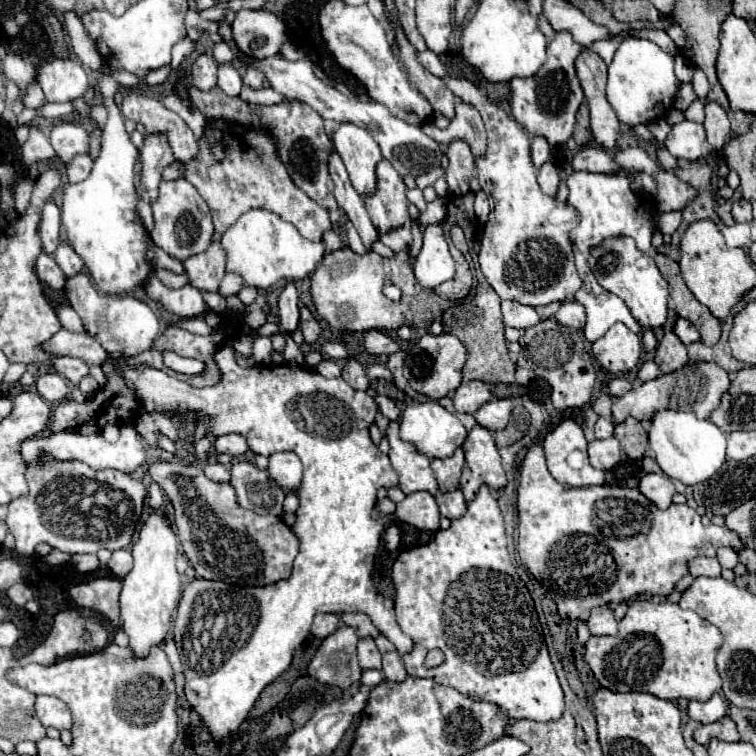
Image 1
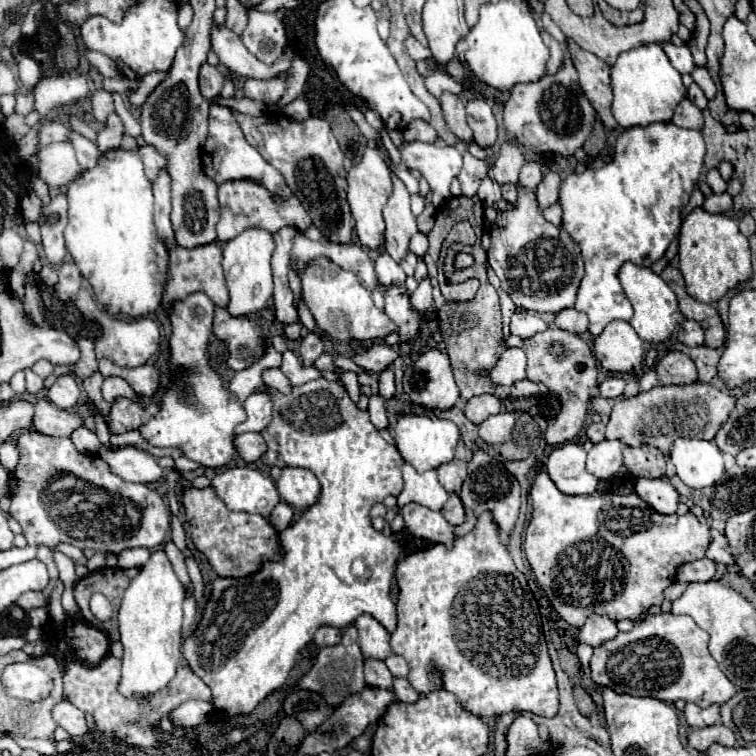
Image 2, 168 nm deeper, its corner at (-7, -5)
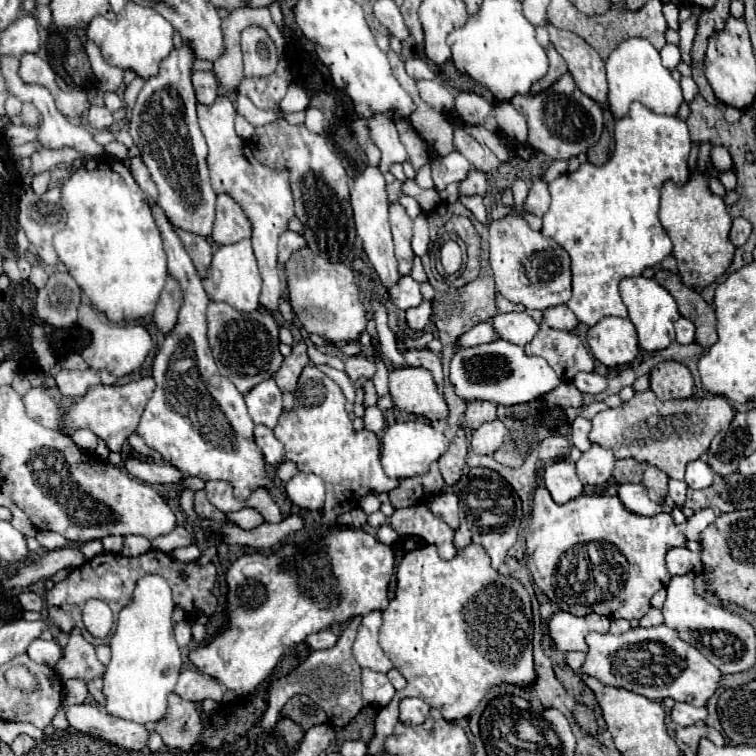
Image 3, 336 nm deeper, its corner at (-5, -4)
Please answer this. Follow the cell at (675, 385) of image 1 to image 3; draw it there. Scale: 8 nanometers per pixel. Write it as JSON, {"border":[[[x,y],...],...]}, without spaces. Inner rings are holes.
{"border":[[[649,389],[645,393],[635,393],[633,399],[621,403],[619,407],[597,413],[591,419],[593,427],[589,433],[589,441],[611,449],[615,459],[633,457],[641,463],[655,465],[671,479],[681,481],[685,475],[685,467],[707,453],[711,439],[719,431],[725,431],[733,417],[735,411],[721,395],[709,395],[703,399],[691,397],[659,401]]]}

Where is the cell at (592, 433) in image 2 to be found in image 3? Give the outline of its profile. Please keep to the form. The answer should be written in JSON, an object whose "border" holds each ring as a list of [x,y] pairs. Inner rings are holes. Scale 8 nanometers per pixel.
{"border":[[[575,417],[575,421],[571,423],[571,441],[579,451],[587,451],[591,447],[589,443],[589,431],[591,431],[591,421],[583,419],[583,417]]]}

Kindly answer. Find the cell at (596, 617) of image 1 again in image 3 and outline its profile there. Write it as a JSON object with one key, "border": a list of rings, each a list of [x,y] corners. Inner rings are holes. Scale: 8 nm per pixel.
{"border":[[[557,611],[549,619],[549,635],[559,651],[583,651],[587,653],[585,635],[597,631],[597,633],[609,633],[609,619],[597,613],[589,613],[583,617],[575,617],[567,611]]]}

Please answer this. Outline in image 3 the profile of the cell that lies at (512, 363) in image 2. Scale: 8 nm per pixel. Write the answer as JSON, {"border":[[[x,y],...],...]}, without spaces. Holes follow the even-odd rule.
{"border":[[[491,341],[477,347],[459,349],[449,365],[449,381],[463,401],[491,401],[495,405],[517,405],[535,401],[551,393],[561,381],[557,373],[549,367],[549,363],[541,357],[527,357],[521,347],[505,343],[505,341]]]}

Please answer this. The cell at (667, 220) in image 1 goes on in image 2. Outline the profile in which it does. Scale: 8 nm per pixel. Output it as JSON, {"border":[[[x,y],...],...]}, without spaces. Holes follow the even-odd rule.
{"border":[[[727,192],[721,194],[721,196],[711,194],[711,200],[707,198],[703,202],[703,210],[711,212],[711,214],[727,214],[731,208],[733,208],[733,198]]]}

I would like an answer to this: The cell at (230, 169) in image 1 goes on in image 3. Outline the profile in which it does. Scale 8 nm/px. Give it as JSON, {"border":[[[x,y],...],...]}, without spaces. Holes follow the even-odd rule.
{"border":[[[229,195],[217,197],[217,217],[213,225],[211,239],[217,245],[231,245],[249,237],[249,219]]]}

